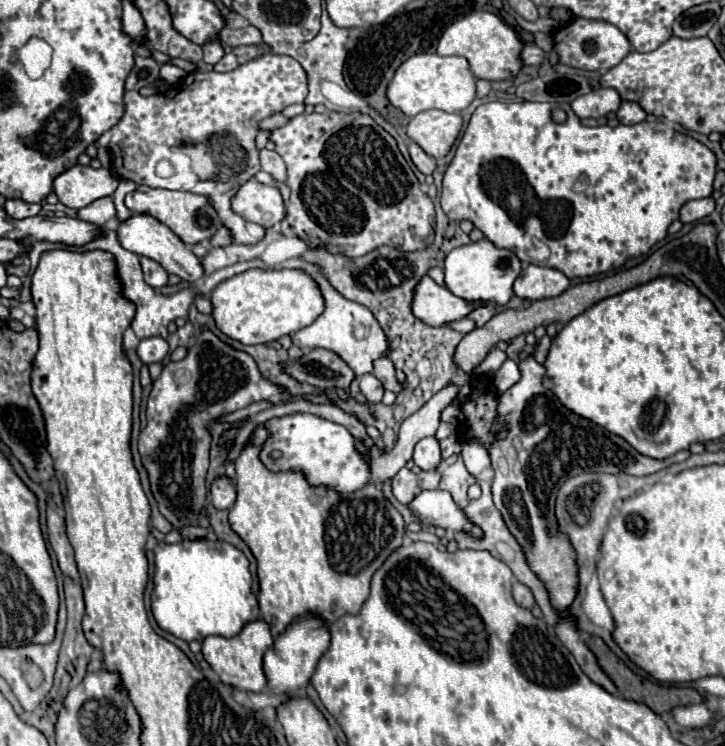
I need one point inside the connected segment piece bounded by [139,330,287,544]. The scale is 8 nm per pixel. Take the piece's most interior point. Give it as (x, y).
(214, 379)

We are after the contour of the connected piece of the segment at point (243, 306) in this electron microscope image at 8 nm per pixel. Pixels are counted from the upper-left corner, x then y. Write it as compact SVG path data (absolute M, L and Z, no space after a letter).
M249 270L237 274L213 292L213 318L217 328L243 344L265 344L313 324L323 310L325 298L317 282L303 270Z

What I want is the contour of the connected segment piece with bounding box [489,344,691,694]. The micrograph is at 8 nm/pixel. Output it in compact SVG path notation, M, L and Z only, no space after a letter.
M537 344L535 350L523 362L519 362L521 380L499 396L499 408L491 434L497 436L505 430L507 436L493 440L489 446L491 466L495 470L495 480L491 486L493 504L501 512L509 532L519 542L529 568L535 572L535 576L545 584L545 590L549 592L551 606L559 616L555 624L557 638L569 648L577 664L581 664L581 670L595 684L601 684L611 694L619 694L617 686L599 668L595 654L581 638L577 618L569 612L579 592L579 564L575 548L569 542L569 536L559 530L559 522L555 516L557 492L567 478L583 472L625 472L631 476L649 476L671 464L687 460L691 452L681 450L667 460L653 460L641 456L619 436L613 436L611 432L605 432L601 426L569 412L553 396L553 392L541 384L545 368L535 360L535 352Z

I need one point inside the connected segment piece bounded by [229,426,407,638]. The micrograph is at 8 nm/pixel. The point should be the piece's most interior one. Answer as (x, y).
(317, 549)

